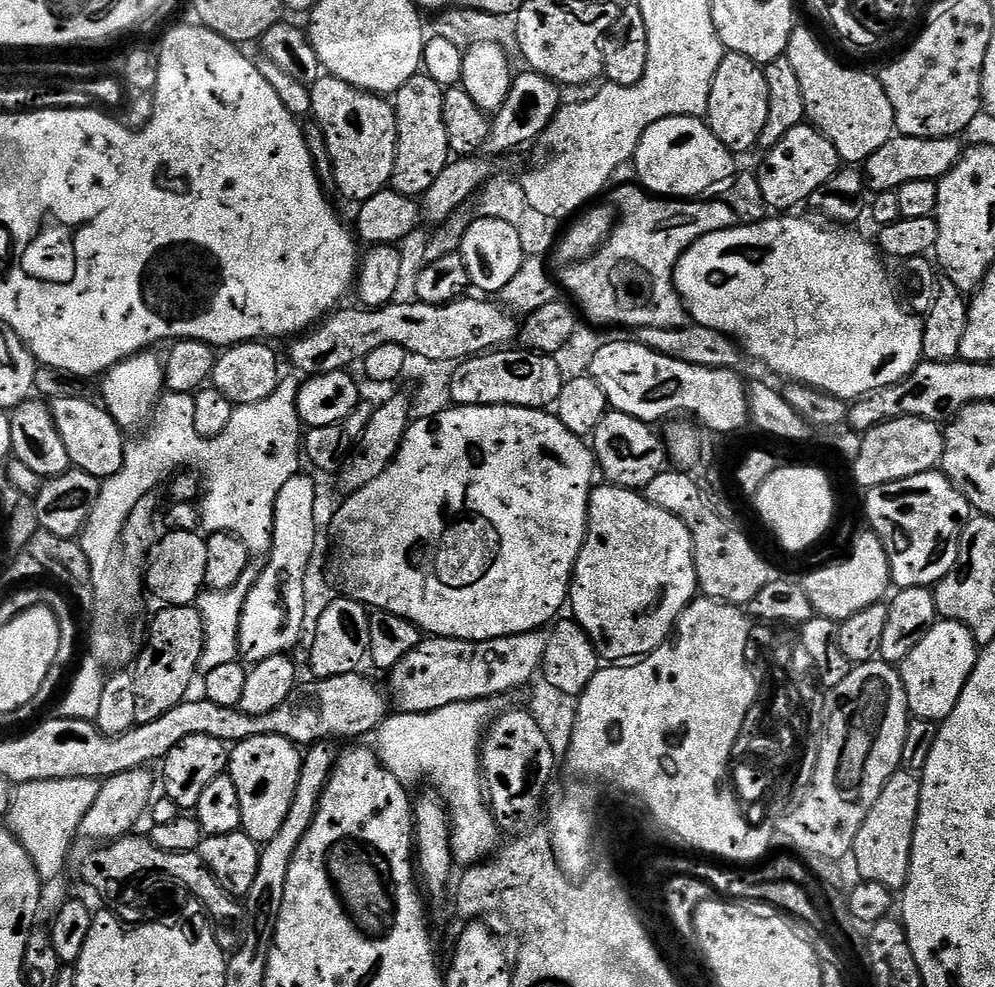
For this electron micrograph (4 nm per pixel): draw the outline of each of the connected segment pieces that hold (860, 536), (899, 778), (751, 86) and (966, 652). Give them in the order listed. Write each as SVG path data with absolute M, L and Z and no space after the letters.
M871 530L860 532L853 538L852 553L845 560L828 564L802 580L804 593L806 598L810 598L813 613L837 622L850 618L850 614L858 614L858 610L866 610L866 606L881 603L889 595L888 588L890 589L891 584L892 571L884 544L878 534Z
M898 770L886 782L886 786L854 838L850 860L856 863L860 880L878 882L893 890L903 889L908 877L908 863L912 849L912 834L918 816L920 781L913 773Z
M725 51L710 86L708 129L734 154L748 152L759 145L762 126L766 126L766 110L770 106L770 94L766 90L766 78L761 65L737 52Z
M937 619L926 638L922 638L922 642L918 642L918 646L914 646L914 650L910 650L910 654L906 654L906 658L898 666L900 681L906 690L909 713L918 720L943 722L958 704L958 698L976 665L977 655L978 645L966 626L953 620Z

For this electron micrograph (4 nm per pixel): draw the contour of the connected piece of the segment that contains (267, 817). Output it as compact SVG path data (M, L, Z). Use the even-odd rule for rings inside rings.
M255 736L231 749L226 772L234 782L234 790L238 790L241 829L254 843L262 846L278 834L294 800L301 759L301 749L281 736Z

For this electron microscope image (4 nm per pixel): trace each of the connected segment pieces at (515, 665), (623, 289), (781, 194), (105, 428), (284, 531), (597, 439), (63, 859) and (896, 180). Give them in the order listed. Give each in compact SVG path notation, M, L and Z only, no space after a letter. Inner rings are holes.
M544 630L493 640L459 640L445 636L421 639L420 645L390 670L392 677L387 691L391 703L397 713L415 714L454 706L454 702L492 700L503 692L522 687L535 672L537 675L541 671L547 641L548 632Z
M628 184L618 187L612 194L612 206L614 209L615 220L611 234L607 239L592 253L587 259L577 261L575 264L568 264L564 266L564 270L561 276L558 276L561 287L573 297L570 297L575 301L579 313L583 316L583 319L593 327L596 328L608 328L606 326L624 326L629 330L635 330L637 328L646 329L676 329L687 327L688 315L684 308L684 304L680 300L680 295L676 292L676 285L673 282L673 270L677 266L678 258L681 254L692 245L699 236L705 236L707 233L714 233L718 230L733 228L737 225L738 219L734 212L734 209L729 206L727 201L710 200L708 198L696 198L693 200L683 200L680 198L663 198L660 196L650 195L645 189L642 189L639 185L634 184L630 186Z
M805 122L794 126L782 137L778 146L767 149L763 153L764 161L758 169L758 177L761 186L760 197L763 203L772 210L796 210L800 203L811 201L812 195L830 178L835 172L841 171L842 161L838 150L817 128L811 123Z
M60 396L51 401L50 407L54 426L58 426L58 434L62 434L73 469L97 478L107 478L122 470L126 436L105 408L99 403L91 404L80 396Z
M306 472L296 473L278 490L274 504L272 546L268 553L270 561L261 573L257 573L239 624L240 656L247 663L285 655L299 645L304 622L304 575L318 533L314 520L317 499L316 484Z
M613 412L604 413L602 422L598 422L596 431L590 437L590 447L595 455L599 471L609 485L618 488L643 490L659 472L665 471L666 453L661 439L654 433L653 425L644 423L638 418L630 418L630 414Z
M62 778L46 782L26 782L11 789L6 827L30 856L41 881L56 880L64 872L72 839L77 839L86 810L94 806L100 784L86 778Z
M896 134L890 142L886 142L886 146L882 146L882 150L874 150L874 154L864 161L862 175L873 193L895 192L906 182L940 180L959 162L961 151L961 141L950 136L927 140Z

